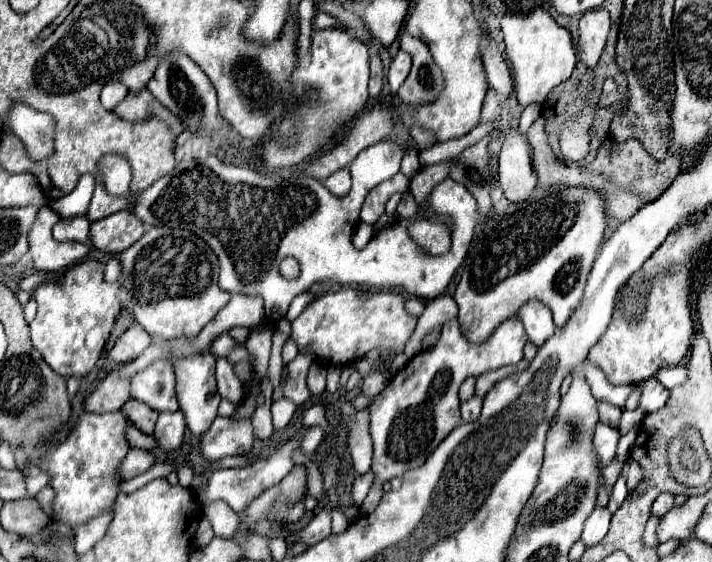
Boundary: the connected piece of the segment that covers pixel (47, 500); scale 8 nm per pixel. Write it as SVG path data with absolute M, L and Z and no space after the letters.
M42 488L42 490L36 494L36 500L40 502L40 506L42 506L42 510L46 512L46 516L50 518L50 522L54 522L54 520L52 520L52 508L50 508L50 504L52 504L52 490L50 490L50 488Z

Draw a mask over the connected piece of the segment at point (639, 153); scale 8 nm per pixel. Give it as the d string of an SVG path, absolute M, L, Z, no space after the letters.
M540 116L528 130L528 142L532 146L532 164L538 174L538 182L542 188L564 184L572 188L590 188L594 192L600 192L604 198L606 213L618 220L630 219L640 208L648 202L657 199L674 182L674 178L680 172L680 160L672 154L664 162L656 162L648 152L642 148L638 140L630 140L624 144L616 144L614 138L606 138L602 144L598 156L592 164L584 168L568 168L564 166L552 152L548 144L548 136L544 132L544 118Z

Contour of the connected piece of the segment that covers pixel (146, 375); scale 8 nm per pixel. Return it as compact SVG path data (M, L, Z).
M156 360L130 378L130 396L158 412L176 412L174 372L170 360Z

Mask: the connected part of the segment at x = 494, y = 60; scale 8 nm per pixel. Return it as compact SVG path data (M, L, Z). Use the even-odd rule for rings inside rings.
M484 42L482 44L482 58L484 58L484 66L486 66L486 74L488 74L488 82L490 86L504 98L508 98L514 92L514 82L512 82L512 74L506 66L506 62L502 60L498 46L494 42Z

